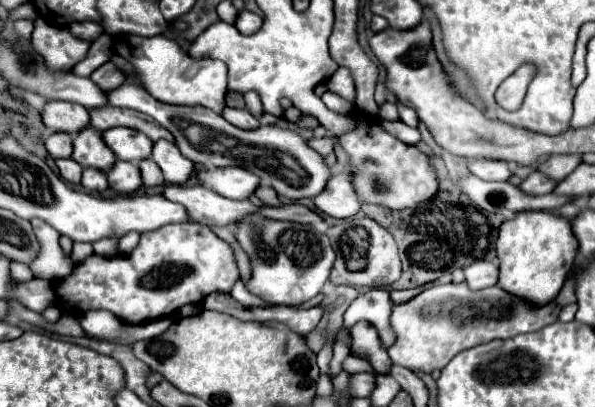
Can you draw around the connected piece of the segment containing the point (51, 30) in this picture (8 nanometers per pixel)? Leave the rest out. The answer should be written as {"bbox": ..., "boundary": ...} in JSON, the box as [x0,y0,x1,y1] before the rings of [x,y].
{"bbox":[31,17,85,71],"boundary":[[[41,17],[35,19],[31,45],[45,59],[49,71],[73,71],[73,67],[85,59],[83,39],[75,39],[67,27],[49,25]]]}

